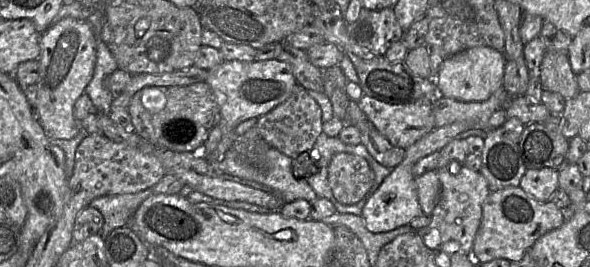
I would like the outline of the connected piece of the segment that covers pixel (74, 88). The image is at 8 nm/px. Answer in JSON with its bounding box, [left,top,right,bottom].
[25,17,96,139]

